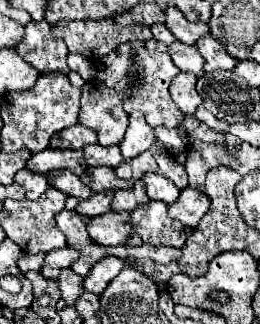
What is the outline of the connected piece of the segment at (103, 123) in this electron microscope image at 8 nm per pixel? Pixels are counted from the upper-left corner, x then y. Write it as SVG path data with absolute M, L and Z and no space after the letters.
M93 79L83 85L79 123L93 129L99 145L119 145L127 129L127 113L123 111L123 97L119 91Z

